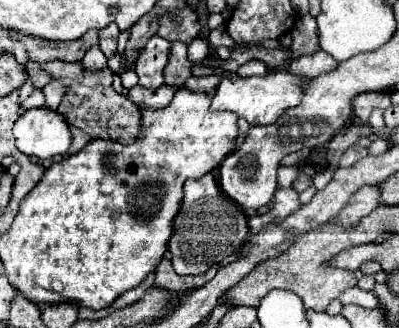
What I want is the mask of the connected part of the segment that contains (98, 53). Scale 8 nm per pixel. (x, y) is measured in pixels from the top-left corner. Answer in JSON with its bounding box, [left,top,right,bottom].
[84,46,106,70]

